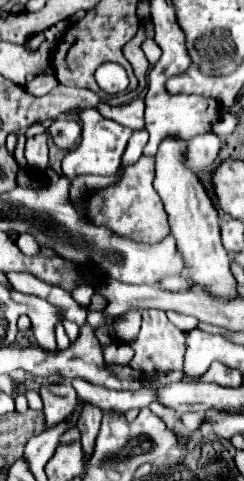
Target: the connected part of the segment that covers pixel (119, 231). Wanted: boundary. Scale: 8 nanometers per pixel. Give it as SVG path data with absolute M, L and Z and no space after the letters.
M141 156L135 164L123 166L119 170L117 182L107 188L93 190L85 200L85 218L95 226L105 226L117 236L131 238L135 242L155 244L161 242L169 234L167 212L159 194L153 188L155 178L155 160L149 156Z

